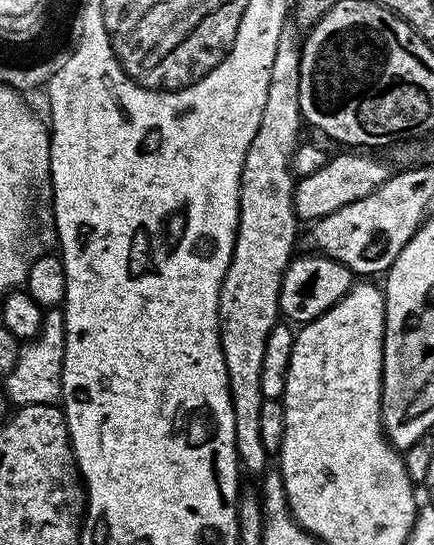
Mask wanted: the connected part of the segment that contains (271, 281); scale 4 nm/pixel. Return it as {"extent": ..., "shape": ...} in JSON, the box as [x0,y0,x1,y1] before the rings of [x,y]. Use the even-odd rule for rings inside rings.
{"extent":[218,22,301,478],"shape":[[[286,22],[282,26],[282,34],[278,34],[278,50],[274,50],[274,66],[270,66],[270,87],[266,89],[266,106],[262,109],[262,122],[258,122],[258,134],[254,134],[254,142],[250,142],[250,150],[246,150],[246,162],[240,179],[240,217],[236,227],[234,254],[230,258],[230,266],[226,270],[226,278],[222,278],[222,290],[218,302],[220,315],[220,345],[222,358],[226,362],[228,389],[234,410],[234,438],[236,439],[236,458],[245,473],[256,478],[263,477],[270,467],[270,454],[266,446],[262,446],[262,362],[266,358],[266,342],[281,319],[280,287],[284,271],[288,263],[294,259],[292,247],[296,244],[296,224],[298,217],[294,206],[294,177],[292,174],[292,155],[296,145],[301,143],[300,128],[300,50],[301,37],[295,23]]]}

